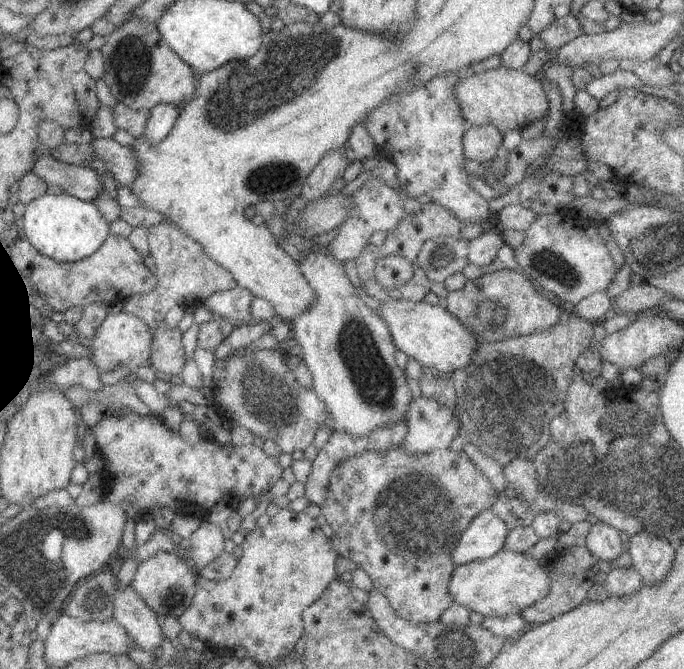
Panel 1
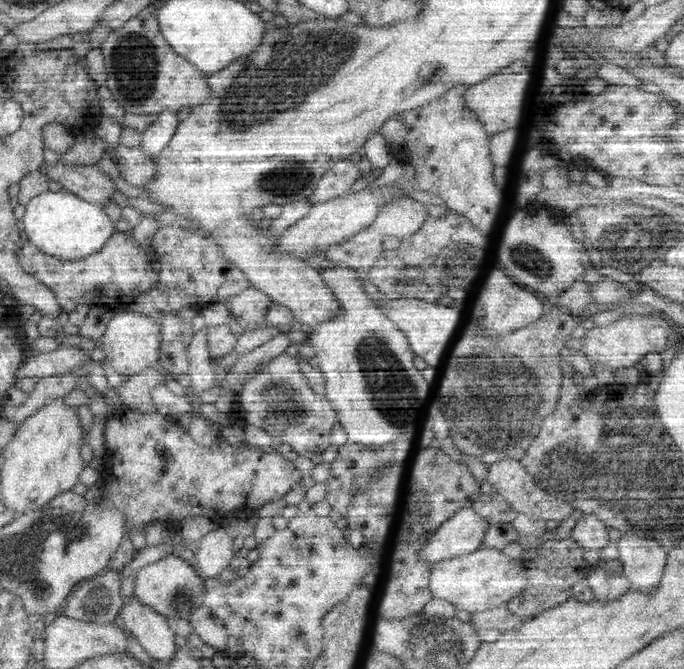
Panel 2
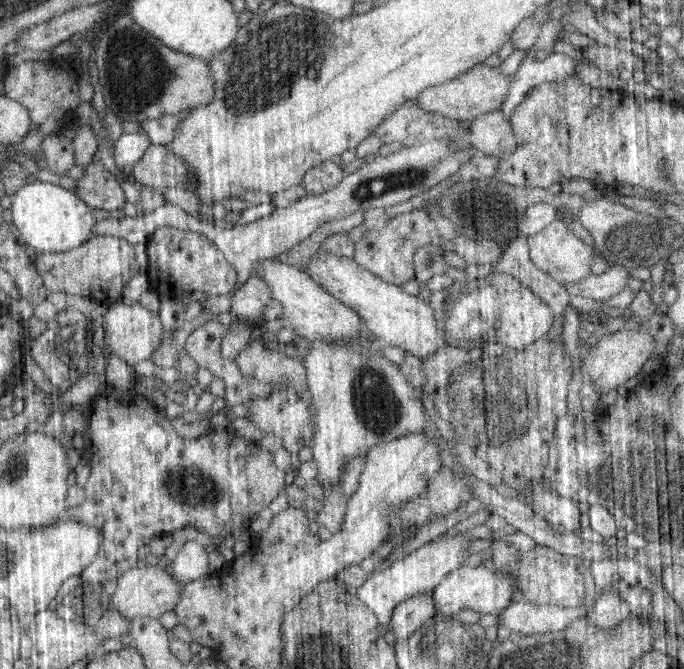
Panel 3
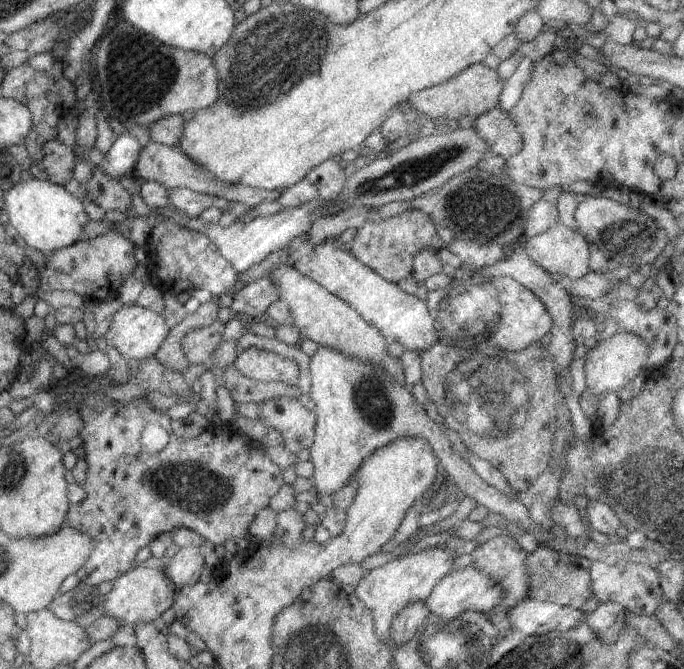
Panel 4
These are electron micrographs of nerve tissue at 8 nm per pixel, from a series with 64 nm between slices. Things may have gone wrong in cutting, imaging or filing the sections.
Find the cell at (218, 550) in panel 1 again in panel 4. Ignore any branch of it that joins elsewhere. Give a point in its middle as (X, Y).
(185, 568)

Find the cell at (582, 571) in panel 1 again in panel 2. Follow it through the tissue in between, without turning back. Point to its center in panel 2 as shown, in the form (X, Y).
(553, 566)

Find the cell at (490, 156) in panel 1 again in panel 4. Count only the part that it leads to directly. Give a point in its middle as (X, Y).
(497, 127)

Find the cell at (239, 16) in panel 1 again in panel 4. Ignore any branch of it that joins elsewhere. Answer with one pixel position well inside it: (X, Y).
(201, 22)

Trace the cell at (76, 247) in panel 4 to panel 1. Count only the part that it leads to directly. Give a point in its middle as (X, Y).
(116, 272)

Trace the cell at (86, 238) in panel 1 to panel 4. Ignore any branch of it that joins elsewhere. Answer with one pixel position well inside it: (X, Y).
(45, 215)

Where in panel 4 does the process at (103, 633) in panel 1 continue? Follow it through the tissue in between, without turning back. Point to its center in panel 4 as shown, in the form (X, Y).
(54, 642)

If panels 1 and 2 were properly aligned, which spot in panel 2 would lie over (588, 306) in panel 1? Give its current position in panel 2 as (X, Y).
(569, 301)

